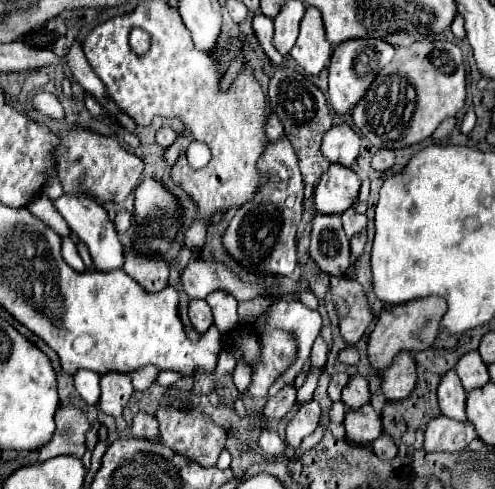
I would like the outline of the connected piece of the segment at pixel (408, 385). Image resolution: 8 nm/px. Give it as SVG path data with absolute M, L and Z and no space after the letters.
M401 352L393 358L391 368L383 374L381 390L389 402L397 402L409 398L409 394L415 388L415 382L417 382L415 360L409 352Z

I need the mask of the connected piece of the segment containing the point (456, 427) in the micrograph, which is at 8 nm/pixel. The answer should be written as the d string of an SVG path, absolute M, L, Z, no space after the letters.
M437 416L429 420L425 428L423 450L425 452L461 452L475 438L477 434L471 424Z

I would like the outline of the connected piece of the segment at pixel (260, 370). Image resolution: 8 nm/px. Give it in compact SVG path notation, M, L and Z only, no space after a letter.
M271 332L261 338L261 366L253 368L253 384L249 392L255 398L267 394L273 380L293 362L295 358L295 342L285 332Z

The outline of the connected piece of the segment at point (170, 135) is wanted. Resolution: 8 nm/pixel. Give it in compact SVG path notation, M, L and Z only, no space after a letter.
M161 128L161 130L157 132L157 144L159 144L161 148L173 146L175 140L177 140L177 132L175 132L173 128Z

